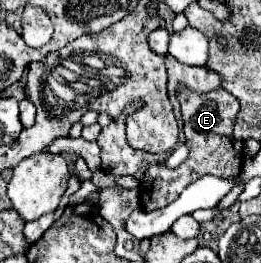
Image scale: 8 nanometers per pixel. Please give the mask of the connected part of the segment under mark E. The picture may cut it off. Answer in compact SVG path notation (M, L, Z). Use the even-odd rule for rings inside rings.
M217 88L207 94L191 94L191 90L179 90L181 114L185 124L185 138L189 148L189 158L175 170L151 166L141 182L141 206L143 210L157 210L171 204L183 188L205 174L213 174L219 178L235 178L241 170L241 154L237 152L237 144L233 140L233 124L239 112L239 100L231 96L227 90Z

